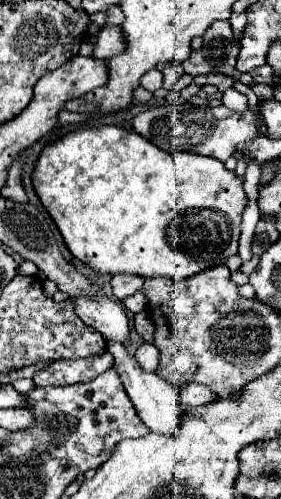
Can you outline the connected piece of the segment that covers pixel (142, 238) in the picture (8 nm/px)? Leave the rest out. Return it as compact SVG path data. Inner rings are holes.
M106 124L83 127L46 145L36 163L32 181L70 253L102 275L128 273L144 279L170 277L182 281L216 265L224 265L226 259L238 255L240 223L248 197L236 173L228 171L218 159L188 151L168 153L132 129Z

